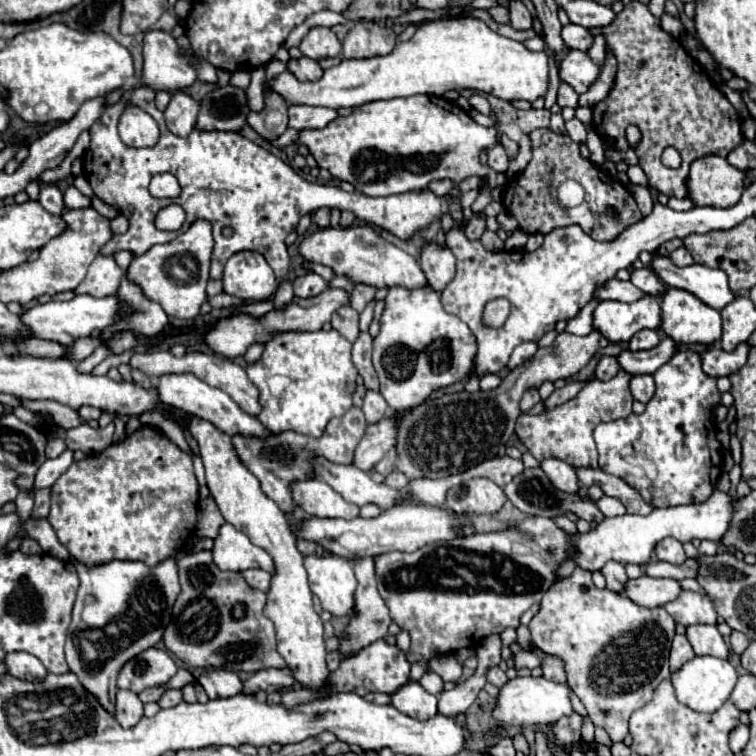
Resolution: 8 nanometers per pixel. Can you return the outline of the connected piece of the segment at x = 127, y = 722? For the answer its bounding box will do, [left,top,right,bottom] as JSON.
[115,690,143,728]

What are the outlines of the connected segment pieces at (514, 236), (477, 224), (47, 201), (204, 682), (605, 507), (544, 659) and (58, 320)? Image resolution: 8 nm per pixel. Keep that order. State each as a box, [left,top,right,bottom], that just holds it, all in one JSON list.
[[504,230,528,250],[465,212,485,240],[39,184,65,214],[199,668,243,698],[597,496,625,516],[529,644,567,682],[19,294,125,344]]

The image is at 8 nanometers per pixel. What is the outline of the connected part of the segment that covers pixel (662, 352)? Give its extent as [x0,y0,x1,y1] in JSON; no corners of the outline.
[619,338,675,374]

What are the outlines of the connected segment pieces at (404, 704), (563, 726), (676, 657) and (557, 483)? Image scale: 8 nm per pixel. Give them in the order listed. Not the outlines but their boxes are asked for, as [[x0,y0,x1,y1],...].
[[391,682,437,720],[553,714,583,746],[669,636,695,672],[541,458,581,494]]

